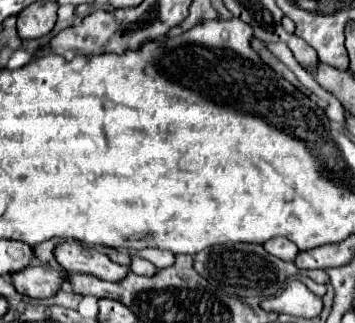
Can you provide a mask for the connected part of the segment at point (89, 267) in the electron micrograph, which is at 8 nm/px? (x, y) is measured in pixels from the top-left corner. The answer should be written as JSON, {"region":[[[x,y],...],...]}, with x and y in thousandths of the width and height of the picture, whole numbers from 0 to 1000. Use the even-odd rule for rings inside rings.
{"region":[[[183,746],[155,771],[161,814],[194,845],[251,845],[296,870],[341,870],[363,845],[363,820],[318,814],[296,783],[262,765],[223,765],[211,746]]]}

